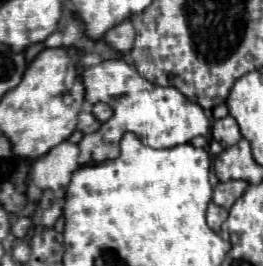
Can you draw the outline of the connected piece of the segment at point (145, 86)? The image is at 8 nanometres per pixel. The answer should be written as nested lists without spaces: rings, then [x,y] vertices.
[[[122,58],[100,62],[98,66],[86,68],[82,72],[82,84],[86,90],[86,102],[106,102],[112,106],[114,116],[102,124],[94,134],[80,140],[78,166],[114,160],[120,156],[120,138],[126,132],[136,134],[146,146],[152,148],[172,148],[178,144],[188,144],[196,136],[206,136],[210,132],[210,120],[198,104],[192,104],[176,88],[154,86],[144,80],[134,66],[126,64]]]

